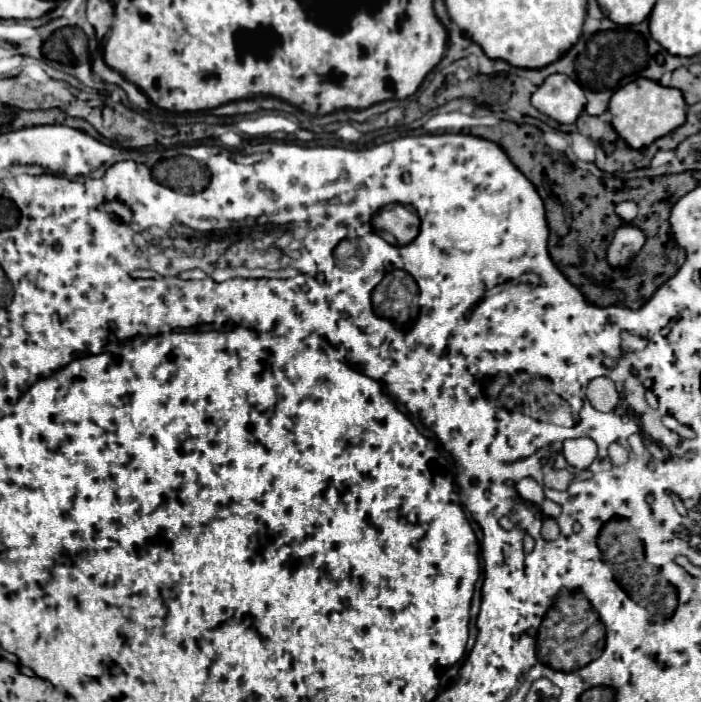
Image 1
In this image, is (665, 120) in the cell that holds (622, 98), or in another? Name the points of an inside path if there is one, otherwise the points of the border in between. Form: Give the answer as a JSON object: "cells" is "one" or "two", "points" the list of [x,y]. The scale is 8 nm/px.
{"cells":"one","points":[[642,111]]}

